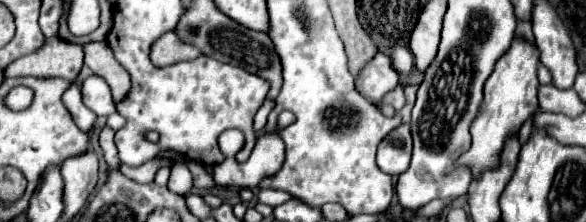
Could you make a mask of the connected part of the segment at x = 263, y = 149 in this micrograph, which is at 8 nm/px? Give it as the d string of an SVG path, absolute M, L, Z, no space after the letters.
M262 134L250 154L242 164L234 158L226 158L224 164L217 164L213 169L216 185L236 186L236 188L254 188L264 176L276 174L284 162L284 144L276 134Z

